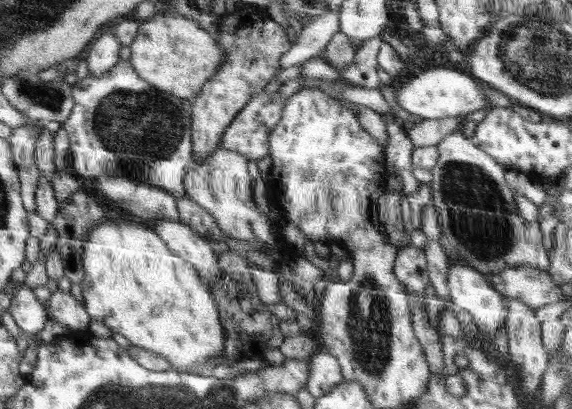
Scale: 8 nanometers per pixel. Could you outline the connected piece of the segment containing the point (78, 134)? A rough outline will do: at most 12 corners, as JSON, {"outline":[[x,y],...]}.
{"outline":[[131,59],[72,87],[70,172],[186,195],[191,108]]}

